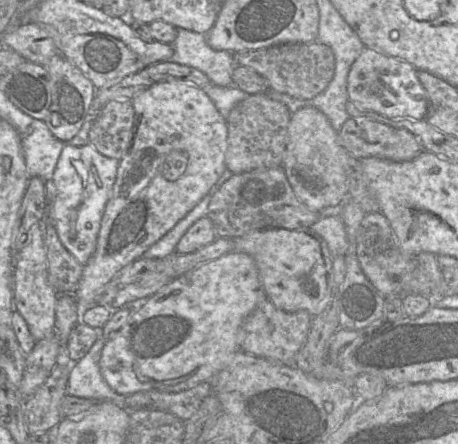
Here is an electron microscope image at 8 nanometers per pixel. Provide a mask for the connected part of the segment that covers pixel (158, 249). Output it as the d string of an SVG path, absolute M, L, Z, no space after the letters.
M226 168L222 176L212 186L206 196L183 217L171 230L169 230L160 240L151 245L143 254L143 258L164 259L172 255L178 242L186 231L200 218L207 216L209 203L218 189L233 175Z

